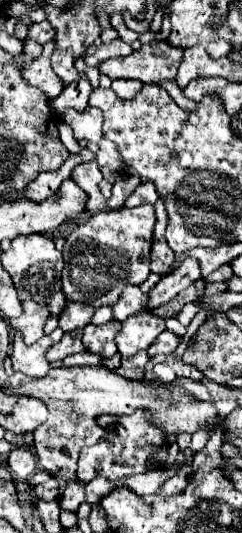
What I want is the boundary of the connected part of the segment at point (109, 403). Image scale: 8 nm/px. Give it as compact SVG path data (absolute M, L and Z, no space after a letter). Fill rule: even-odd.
M59 366L59 368L51 368L47 378L35 378L35 398L43 400L45 406L49 408L49 420L39 426L33 434L35 434L35 454L39 458L39 464L55 478L59 478L61 482L73 482L77 480L75 470L77 470L77 458L81 448L85 446L93 446L97 444L105 430L101 430L101 426L97 424L97 418L103 414L133 414L135 410L145 410L147 418L151 422L155 422L155 426L159 426L159 430L163 430L167 436L177 436L177 434L195 434L197 430L207 430L209 434L215 432L217 428L225 428L225 418L219 416L215 402L213 400L199 400L195 396L191 396L189 392L185 392L181 386L177 384L163 384L157 378L155 380L129 380L123 378L115 372L111 372L105 366Z

